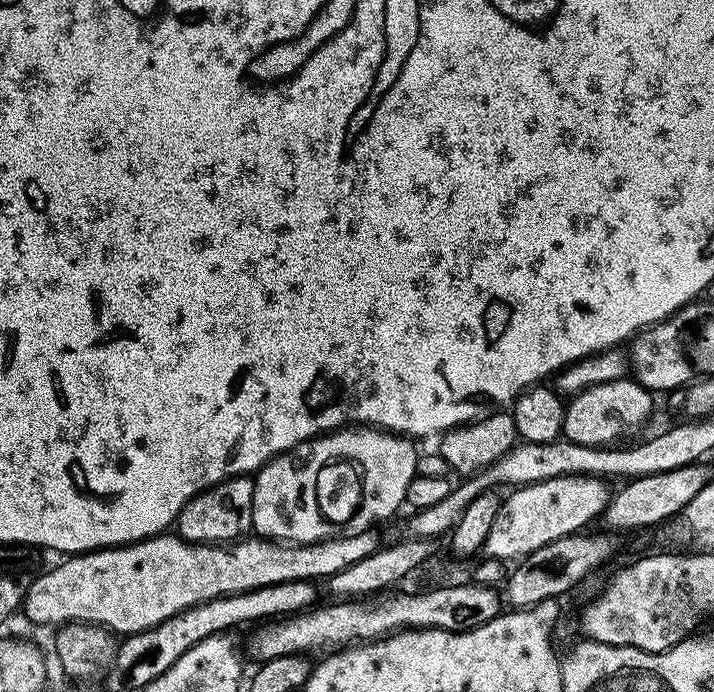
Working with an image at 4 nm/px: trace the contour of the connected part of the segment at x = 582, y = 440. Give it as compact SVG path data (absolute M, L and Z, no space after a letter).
M633 378L602 382L582 389L567 401L564 410L563 439L573 440L576 444L585 444L591 448L612 446L623 436L631 434L648 420L652 412L653 393Z

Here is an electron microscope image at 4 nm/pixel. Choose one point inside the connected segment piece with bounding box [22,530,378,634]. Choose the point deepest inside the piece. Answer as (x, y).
(130, 588)

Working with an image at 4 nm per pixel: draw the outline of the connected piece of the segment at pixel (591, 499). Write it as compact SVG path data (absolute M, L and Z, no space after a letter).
M559 476L558 478L546 479L540 483L525 484L513 489L508 498L501 501L498 513L492 522L490 532L483 546L483 555L488 555L498 560L518 560L541 549L542 546L556 541L560 537L566 537L579 533L590 520L601 517L605 506L612 497L605 479L594 476Z

